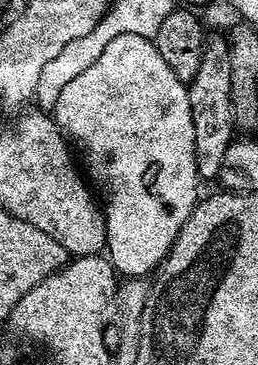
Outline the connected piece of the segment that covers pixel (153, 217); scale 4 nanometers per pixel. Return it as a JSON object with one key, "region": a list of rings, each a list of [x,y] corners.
{"region":[[[135,34],[116,36],[116,40],[109,42],[104,48],[104,52],[100,52],[100,57],[96,59],[96,64],[92,64],[81,76],[75,76],[62,89],[54,105],[52,117],[54,123],[61,128],[63,135],[73,143],[76,150],[76,145],[78,145],[79,151],[77,150],[77,153],[79,155],[82,153],[86,157],[88,165],[106,166],[107,203],[105,202],[104,206],[106,216],[106,250],[115,271],[126,278],[146,278],[153,275],[161,267],[162,263],[166,261],[166,255],[173,248],[176,236],[182,230],[182,225],[186,223],[188,216],[194,211],[194,207],[200,198],[200,193],[198,194],[200,179],[196,168],[196,132],[192,128],[192,108],[190,107],[190,91],[187,83],[181,82],[176,76],[176,72],[172,72],[172,68],[168,68],[168,64],[164,64],[160,52],[155,48],[151,39],[144,36],[136,36]]]}

